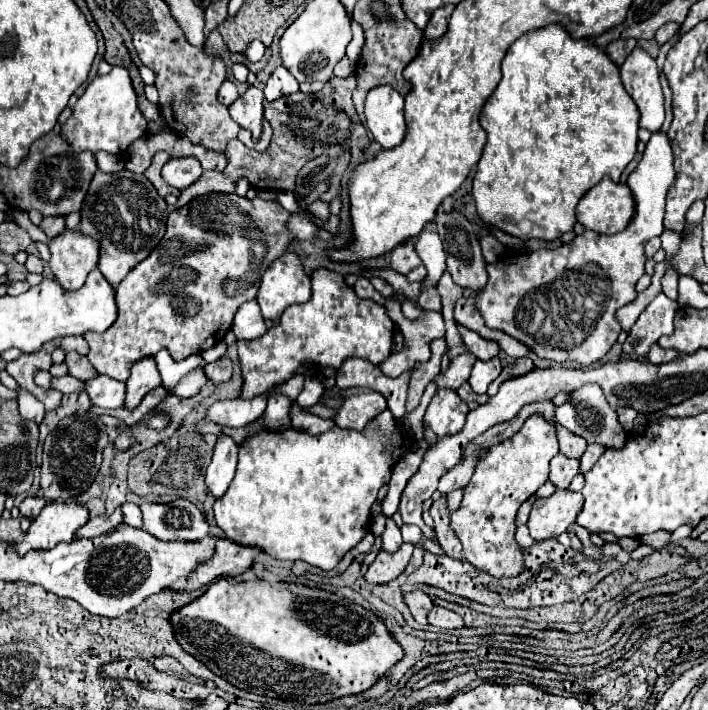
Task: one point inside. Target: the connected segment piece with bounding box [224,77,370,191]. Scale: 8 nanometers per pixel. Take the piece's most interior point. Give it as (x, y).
(303, 126)

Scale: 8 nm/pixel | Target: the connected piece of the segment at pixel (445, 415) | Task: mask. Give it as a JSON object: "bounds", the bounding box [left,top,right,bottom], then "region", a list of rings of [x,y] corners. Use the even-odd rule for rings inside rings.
{"bounds":[424,389,468,437],"region":[[[444,389],[444,391],[436,391],[436,395],[432,397],[428,411],[424,415],[424,423],[432,427],[432,431],[438,437],[444,437],[458,433],[466,423],[466,415],[468,415],[468,407],[458,397],[458,393],[452,389]]]}

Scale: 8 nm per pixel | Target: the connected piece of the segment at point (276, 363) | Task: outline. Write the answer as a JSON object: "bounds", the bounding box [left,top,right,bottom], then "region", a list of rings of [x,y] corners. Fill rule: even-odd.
{"bounds":[238,269,392,399],"region":[[[318,269],[312,275],[312,297],[308,303],[288,307],[280,317],[280,323],[264,337],[238,341],[238,357],[244,375],[240,397],[250,399],[284,383],[302,363],[306,363],[306,359],[312,361],[314,367],[330,365],[334,369],[348,357],[370,359],[378,365],[390,357],[392,337],[392,321],[382,305],[356,297],[342,275]]]}

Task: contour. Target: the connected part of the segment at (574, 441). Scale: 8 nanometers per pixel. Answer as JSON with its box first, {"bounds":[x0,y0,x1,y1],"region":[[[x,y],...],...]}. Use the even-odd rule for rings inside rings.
{"bounds":[558,425,588,459],"region":[[[558,425],[558,441],[560,441],[560,453],[568,455],[572,459],[580,459],[588,445],[578,435],[570,435],[570,431],[564,431],[564,427],[560,427],[560,425]]]}

